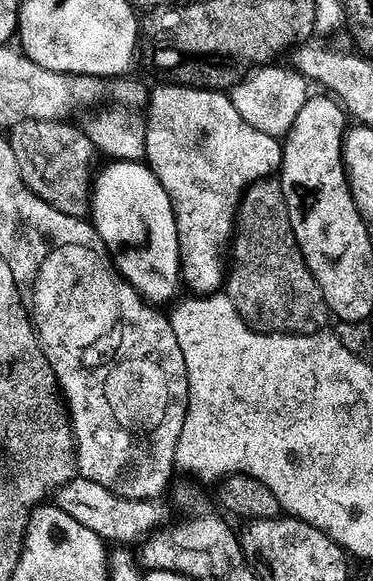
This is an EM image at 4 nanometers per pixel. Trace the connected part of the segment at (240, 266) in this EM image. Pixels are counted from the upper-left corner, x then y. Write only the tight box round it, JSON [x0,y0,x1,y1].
[225,179,323,335]

